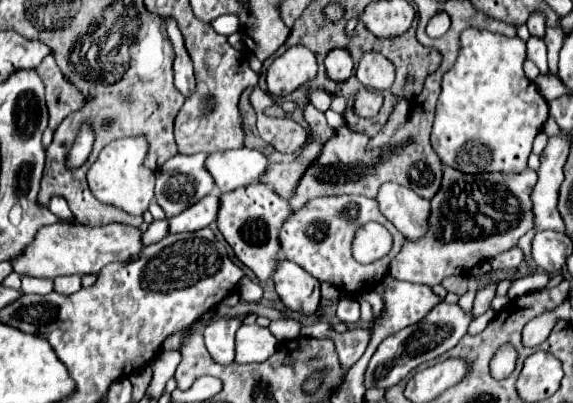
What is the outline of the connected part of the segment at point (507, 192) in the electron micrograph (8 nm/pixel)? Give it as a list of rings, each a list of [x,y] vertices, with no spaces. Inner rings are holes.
[[[443,167],[441,187],[435,193],[429,213],[429,229],[423,237],[411,241],[405,239],[399,255],[389,265],[389,275],[393,279],[403,279],[411,283],[437,285],[449,275],[467,275],[477,263],[489,261],[495,255],[511,249],[517,241],[531,229],[531,199],[529,193],[535,185],[535,171],[525,169],[523,173],[475,173],[467,175],[451,167]]]

